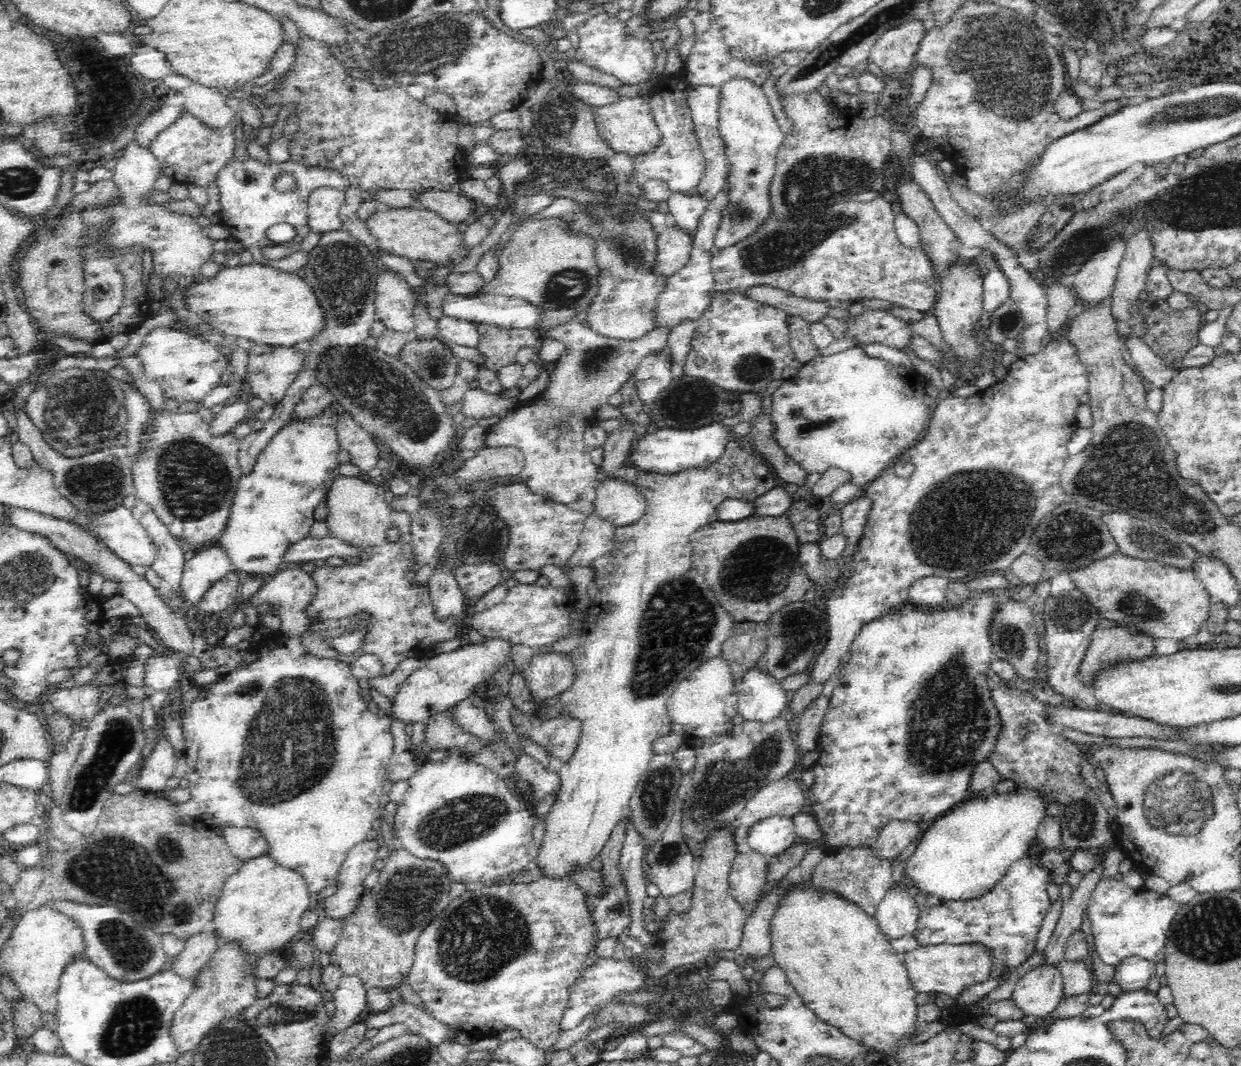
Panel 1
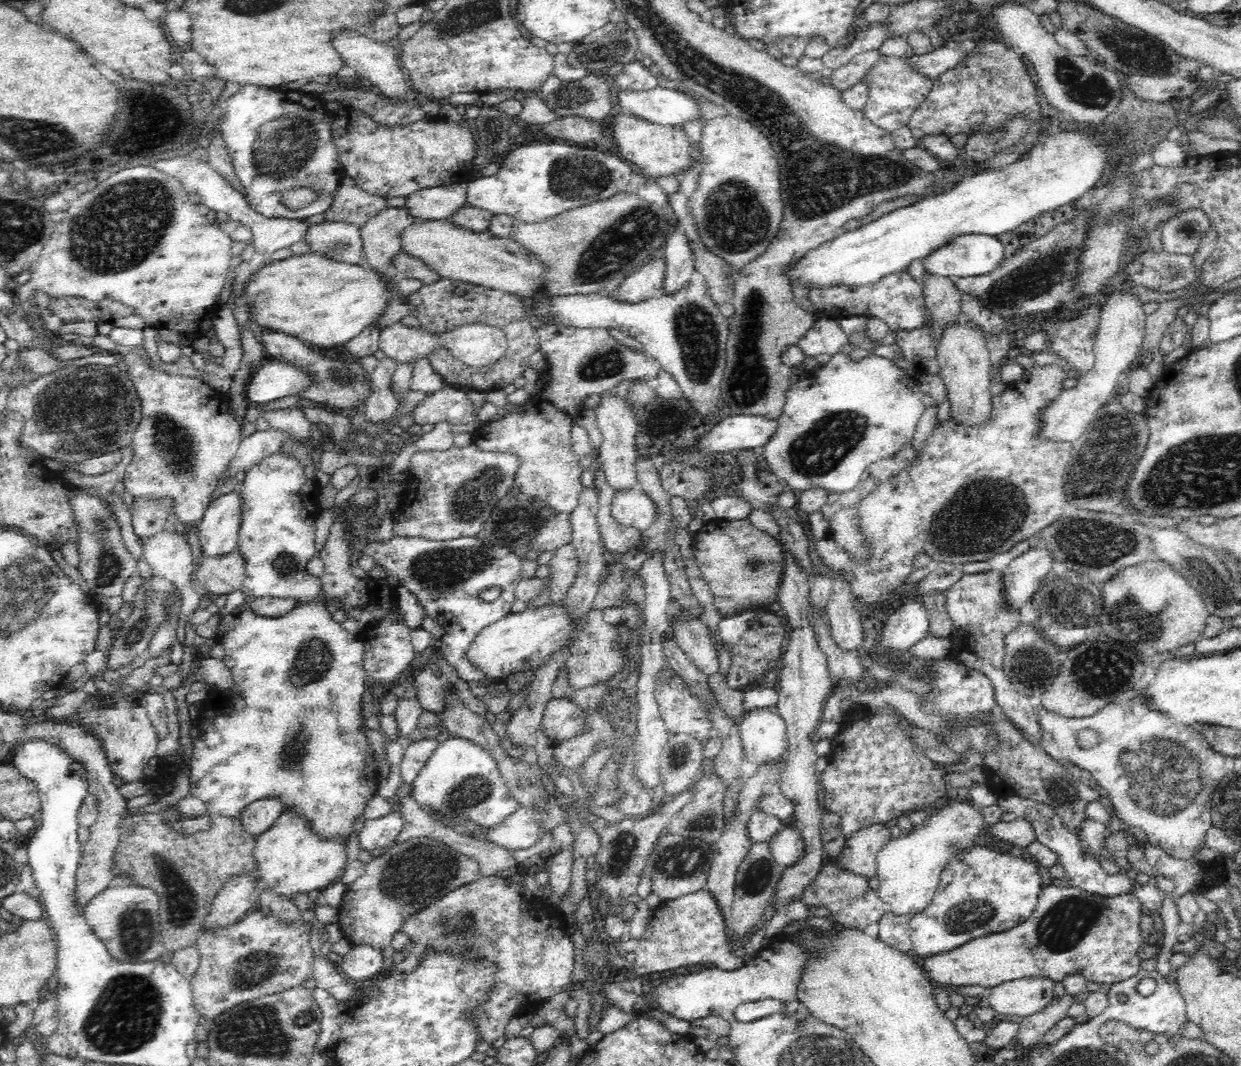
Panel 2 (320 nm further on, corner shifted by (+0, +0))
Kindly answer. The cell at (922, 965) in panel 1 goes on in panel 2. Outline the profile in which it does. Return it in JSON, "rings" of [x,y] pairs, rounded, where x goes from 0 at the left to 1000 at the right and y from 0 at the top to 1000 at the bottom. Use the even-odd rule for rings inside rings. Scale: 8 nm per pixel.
{"rings":[[[843,830],[832,859],[811,874],[782,881],[775,887],[742,898],[746,916],[762,927],[790,925],[800,928],[811,921],[843,915],[849,921],[865,911],[885,923],[904,921],[919,909],[919,891],[923,886],[918,876],[920,850],[911,836],[899,842],[877,839],[865,831]]]}

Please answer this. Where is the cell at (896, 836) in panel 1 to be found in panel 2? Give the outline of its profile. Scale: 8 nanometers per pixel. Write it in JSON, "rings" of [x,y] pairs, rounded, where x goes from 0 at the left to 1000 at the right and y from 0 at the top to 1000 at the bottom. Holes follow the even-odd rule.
{"rings":[[[704,773],[691,779],[691,781],[682,787],[681,794],[674,803],[673,809],[675,812],[690,820],[699,823],[707,822],[707,799],[718,789],[717,777],[716,773]]]}

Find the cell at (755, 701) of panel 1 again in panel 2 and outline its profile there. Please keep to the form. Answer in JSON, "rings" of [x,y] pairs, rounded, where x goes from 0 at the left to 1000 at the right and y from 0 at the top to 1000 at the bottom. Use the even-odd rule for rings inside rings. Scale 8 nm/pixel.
{"rings":[[[606,663],[600,666],[595,680],[597,687],[600,713],[611,717],[611,719],[622,712],[632,710],[632,713],[633,713],[636,702],[634,681],[625,664]]]}

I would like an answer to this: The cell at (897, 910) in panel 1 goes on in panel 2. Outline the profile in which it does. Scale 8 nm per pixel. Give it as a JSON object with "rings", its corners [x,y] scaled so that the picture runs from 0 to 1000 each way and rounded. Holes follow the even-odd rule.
{"rings":[[[769,750],[759,758],[749,762],[748,767],[735,779],[726,780],[707,799],[707,838],[714,846],[716,855],[722,859],[737,859],[743,856],[750,846],[756,831],[757,820],[760,812],[775,795],[785,793],[787,784],[793,780],[795,772],[790,763],[790,757],[783,751]]]}

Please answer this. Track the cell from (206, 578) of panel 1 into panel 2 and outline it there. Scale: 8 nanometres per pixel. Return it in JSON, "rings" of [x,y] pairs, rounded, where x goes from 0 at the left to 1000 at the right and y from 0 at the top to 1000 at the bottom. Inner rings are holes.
{"rings":[[[190,460],[177,464],[168,475],[158,492],[164,524],[180,523],[192,515],[193,477],[194,465]]]}

